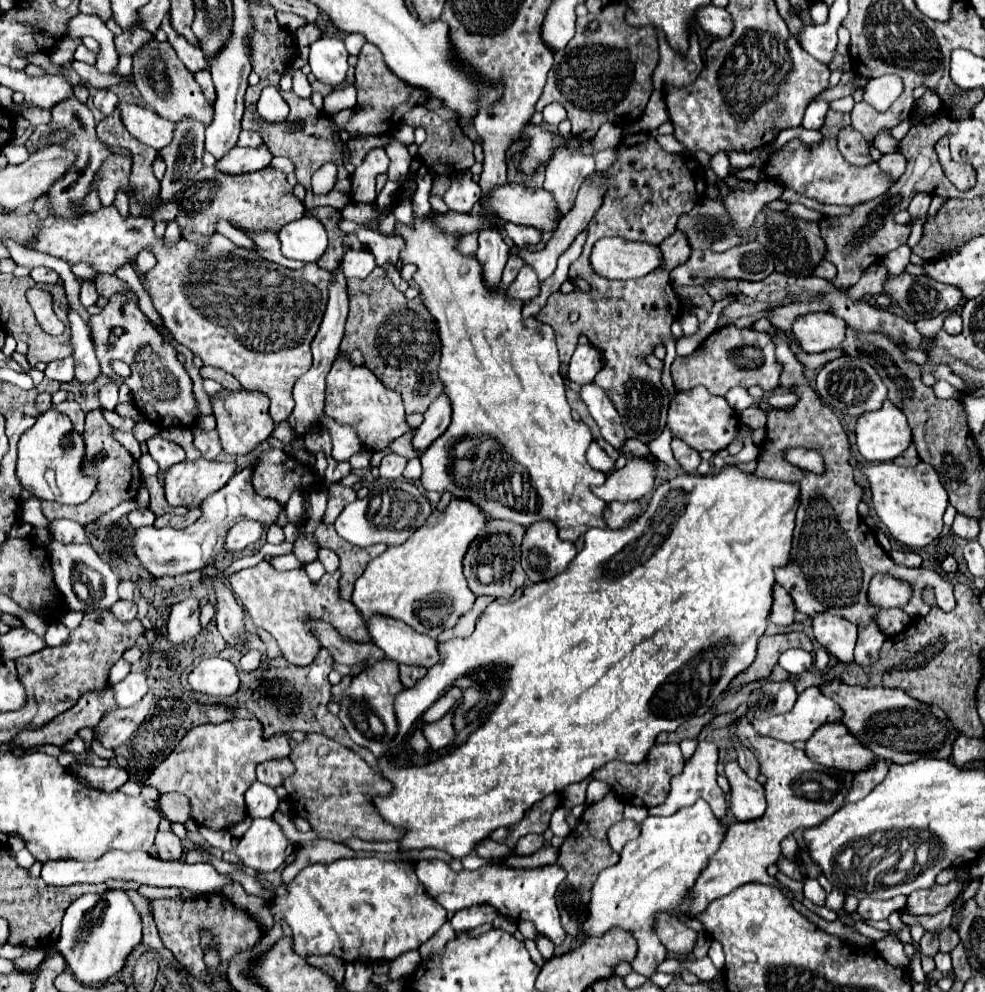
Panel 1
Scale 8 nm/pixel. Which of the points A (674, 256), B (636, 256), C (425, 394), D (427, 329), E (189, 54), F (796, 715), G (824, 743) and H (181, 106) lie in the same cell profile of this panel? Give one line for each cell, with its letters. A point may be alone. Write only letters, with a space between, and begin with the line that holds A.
A
B
C D
E
F
G
H

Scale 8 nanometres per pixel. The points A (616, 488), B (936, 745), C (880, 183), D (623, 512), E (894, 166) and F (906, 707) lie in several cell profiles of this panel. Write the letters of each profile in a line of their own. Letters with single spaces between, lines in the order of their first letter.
A
B F
C
D
E

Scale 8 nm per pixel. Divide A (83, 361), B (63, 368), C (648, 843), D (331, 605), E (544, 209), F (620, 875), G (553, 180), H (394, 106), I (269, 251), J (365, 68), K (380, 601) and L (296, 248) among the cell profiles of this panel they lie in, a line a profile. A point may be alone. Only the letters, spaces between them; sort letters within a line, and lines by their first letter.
A
B
C F
D
E
G
H J
I
K
L

